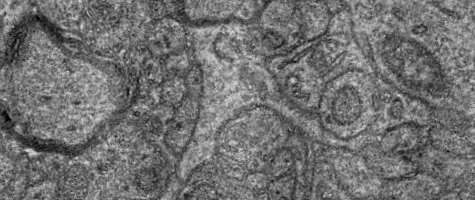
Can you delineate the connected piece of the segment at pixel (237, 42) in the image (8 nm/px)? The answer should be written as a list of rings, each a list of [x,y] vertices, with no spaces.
[[[185,18],[189,36],[189,48],[193,62],[202,71],[202,93],[199,98],[199,115],[192,137],[179,156],[176,175],[185,184],[192,172],[199,166],[215,161],[218,135],[224,125],[236,118],[241,112],[256,106],[265,106],[274,110],[292,128],[305,139],[319,148],[338,147],[359,152],[370,143],[378,143],[378,136],[368,129],[358,135],[343,139],[326,130],[317,113],[301,110],[290,102],[281,92],[280,86],[268,70],[267,59],[249,48],[250,25],[240,21],[201,25]]]

